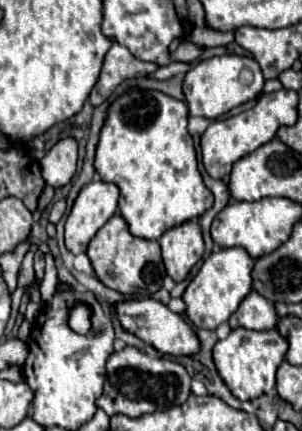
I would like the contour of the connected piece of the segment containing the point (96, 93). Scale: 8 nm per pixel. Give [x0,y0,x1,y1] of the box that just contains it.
[90,44,158,106]

